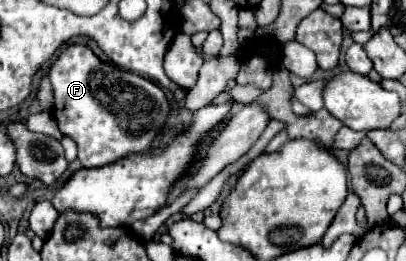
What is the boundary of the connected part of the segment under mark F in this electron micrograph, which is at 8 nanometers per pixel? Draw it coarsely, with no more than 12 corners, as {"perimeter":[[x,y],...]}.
{"perimeter":[[71,44],[53,118],[83,168],[147,152],[163,88]]}

